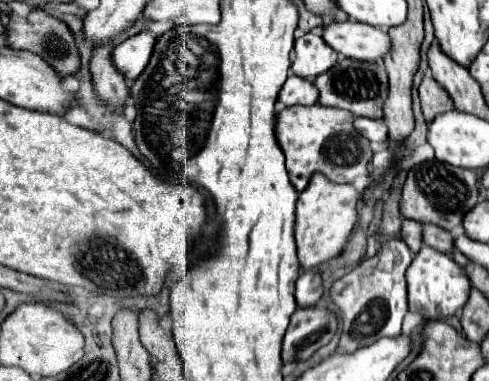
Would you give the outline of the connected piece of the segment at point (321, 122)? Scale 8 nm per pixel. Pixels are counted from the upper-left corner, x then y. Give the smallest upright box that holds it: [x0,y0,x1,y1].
[275,105,373,191]

